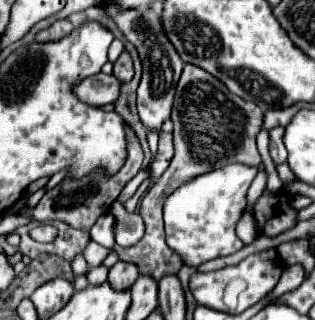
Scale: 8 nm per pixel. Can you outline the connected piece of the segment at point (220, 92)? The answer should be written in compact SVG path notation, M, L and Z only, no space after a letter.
M185 65L183 69L183 75L177 83L171 121L175 123L175 157L169 169L153 183L153 187L141 199L139 213L147 225L145 237L129 249L117 245L119 261L135 263L141 275L149 275L155 281L159 281L165 275L173 275L181 269L179 255L163 247L163 203L167 195L175 191L179 185L197 177L199 173L207 173L217 167L221 169L231 163L245 163L253 167L261 165L255 137L263 123L263 111L251 101L243 101L241 97L229 93L229 89L219 79L211 77L207 71L195 65Z

